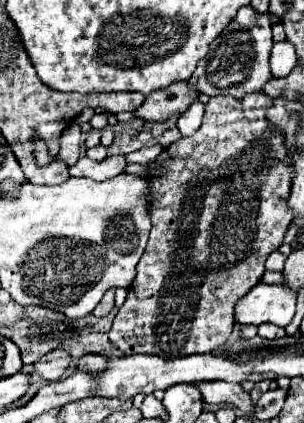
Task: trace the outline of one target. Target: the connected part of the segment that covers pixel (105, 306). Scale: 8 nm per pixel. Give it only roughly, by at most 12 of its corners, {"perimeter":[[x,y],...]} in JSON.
{"perimeter":[[110,288],[94,316],[108,316],[114,308],[114,288]]}

